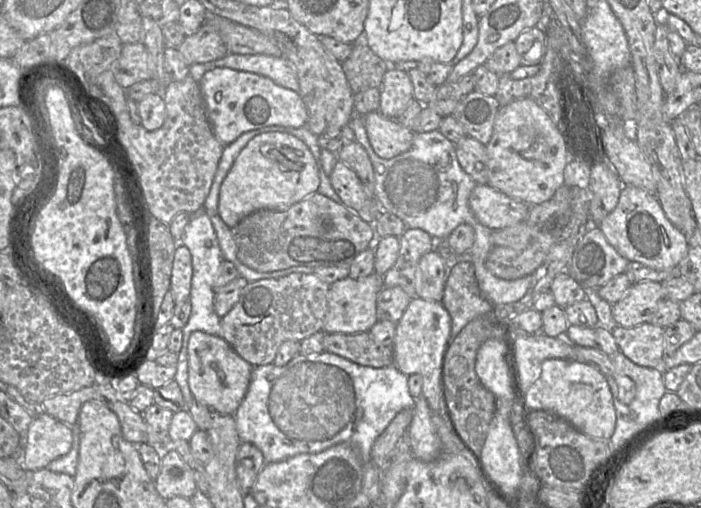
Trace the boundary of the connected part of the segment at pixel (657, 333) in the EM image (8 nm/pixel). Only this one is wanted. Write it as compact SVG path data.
M650 322L624 328L616 326L612 334L619 351L633 363L661 368L664 357L664 328Z

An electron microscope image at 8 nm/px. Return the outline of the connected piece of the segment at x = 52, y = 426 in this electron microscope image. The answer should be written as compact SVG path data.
M44 412L33 417L25 435L24 446L14 457L17 457L23 469L39 470L67 454L72 441L72 429Z

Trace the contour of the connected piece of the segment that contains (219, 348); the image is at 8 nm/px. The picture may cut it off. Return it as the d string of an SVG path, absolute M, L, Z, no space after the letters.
M193 332L188 340L188 384L192 394L214 412L234 415L241 404L254 366L240 357L220 336Z

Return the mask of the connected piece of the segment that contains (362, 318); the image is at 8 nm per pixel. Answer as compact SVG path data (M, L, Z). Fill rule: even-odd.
M376 272L363 278L347 278L330 284L328 308L323 330L327 333L356 334L369 332L377 322L376 299L384 287L383 278Z

